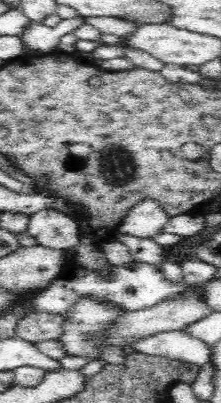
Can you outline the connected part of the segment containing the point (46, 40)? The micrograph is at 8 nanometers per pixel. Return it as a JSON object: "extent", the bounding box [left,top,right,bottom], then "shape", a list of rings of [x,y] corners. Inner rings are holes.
{"extent":[20,16,84,54],"shape":[[[83,16],[62,19],[51,29],[36,27],[33,25],[25,30],[20,38],[24,44],[24,53],[33,54],[33,51],[40,51],[41,54],[49,54],[57,51],[60,39],[67,34],[73,33],[75,29],[84,24]]]}

